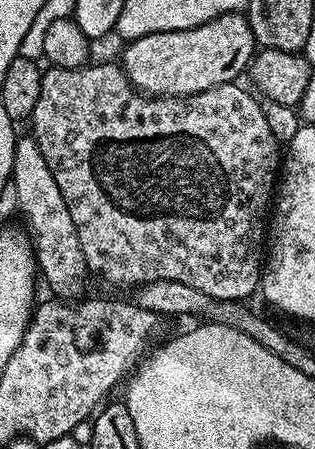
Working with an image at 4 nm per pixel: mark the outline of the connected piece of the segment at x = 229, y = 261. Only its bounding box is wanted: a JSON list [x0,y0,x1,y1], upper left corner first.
[32,62,280,301]

